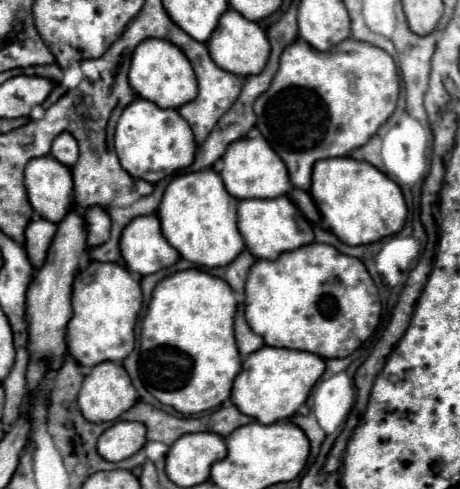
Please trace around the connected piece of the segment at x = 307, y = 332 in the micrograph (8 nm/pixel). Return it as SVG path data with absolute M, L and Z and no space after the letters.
M310 243L296 251L282 253L272 261L258 259L248 271L244 305L244 315L250 329L258 333L266 345L308 351L324 359L348 357L354 353L374 333L382 313L378 289L364 263L356 257L340 253L336 247L326 243Z

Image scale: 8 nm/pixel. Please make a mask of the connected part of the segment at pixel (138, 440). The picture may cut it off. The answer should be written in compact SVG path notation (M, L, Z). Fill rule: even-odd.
M118 421L100 435L98 453L106 461L122 461L146 443L146 427L136 421Z

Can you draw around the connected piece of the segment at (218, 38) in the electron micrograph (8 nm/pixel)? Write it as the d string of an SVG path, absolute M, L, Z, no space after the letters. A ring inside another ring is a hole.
M228 9L222 15L220 25L208 39L208 49L210 49L216 65L220 65L222 69L228 69L230 73L236 73L240 77L262 73L262 69L266 67L266 61L270 57L270 45L268 45L266 31L258 23L248 21L246 17L236 13L234 9Z

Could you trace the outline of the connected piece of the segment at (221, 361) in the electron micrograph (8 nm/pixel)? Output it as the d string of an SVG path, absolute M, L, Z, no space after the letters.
M200 269L178 271L156 285L140 329L140 377L160 403L194 415L230 399L232 383L242 369L234 341L236 309L230 285Z

